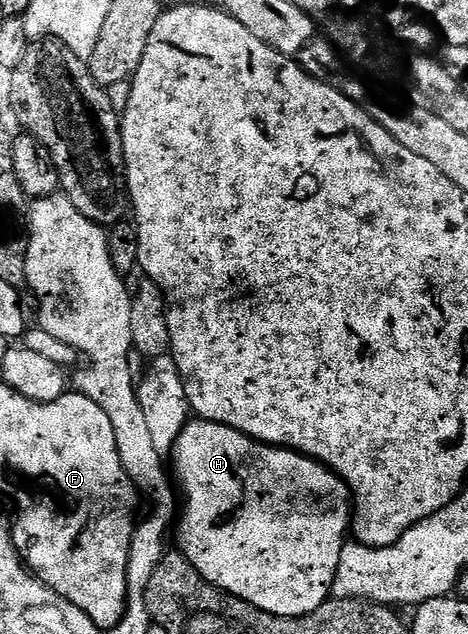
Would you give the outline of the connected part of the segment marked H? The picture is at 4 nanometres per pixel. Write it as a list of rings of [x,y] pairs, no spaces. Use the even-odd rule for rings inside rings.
[[[195,420],[189,421],[184,427],[184,431],[181,432],[179,437],[174,442],[176,447],[176,470],[180,473],[180,482],[184,485],[184,494],[182,498],[182,514],[184,510],[184,519],[180,522],[180,534],[178,534],[179,543],[187,543],[188,546],[185,548],[188,554],[192,554],[192,559],[196,562],[196,566],[200,566],[204,569],[204,574],[208,574],[208,578],[216,578],[216,582],[220,582],[220,586],[225,586],[228,594],[240,598],[242,601],[246,601],[252,607],[258,610],[265,610],[268,613],[272,613],[274,616],[282,616],[283,618],[301,618],[306,616],[310,612],[314,612],[318,608],[322,608],[324,602],[329,601],[333,597],[332,585],[336,580],[336,574],[340,570],[340,561],[342,560],[342,552],[344,551],[346,543],[350,538],[350,527],[354,522],[354,514],[352,518],[352,494],[353,491],[350,489],[348,482],[344,480],[331,466],[325,464],[323,461],[317,460],[314,457],[309,457],[305,453],[301,453],[299,450],[291,448],[285,448],[283,446],[270,446],[266,442],[260,442],[252,438],[249,434],[244,434],[241,430],[236,430],[233,426],[227,426],[221,422],[213,422],[211,420]]]

